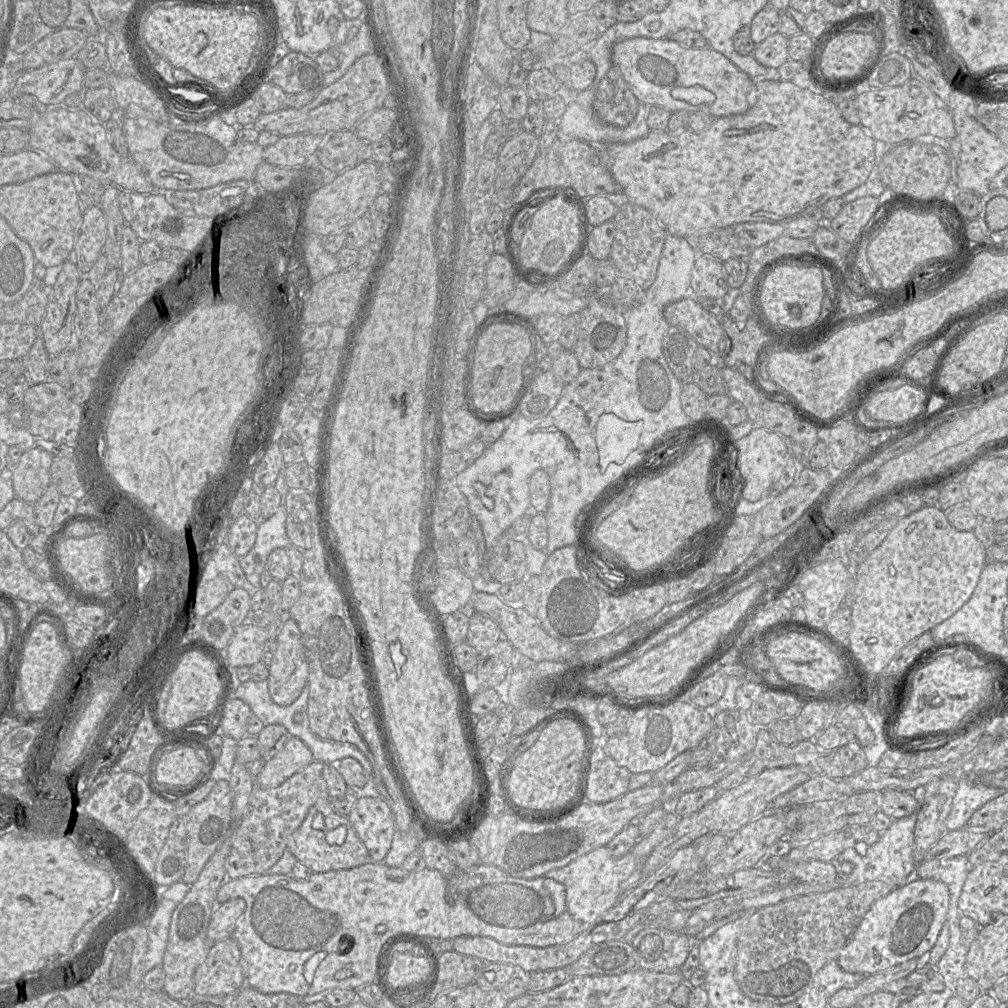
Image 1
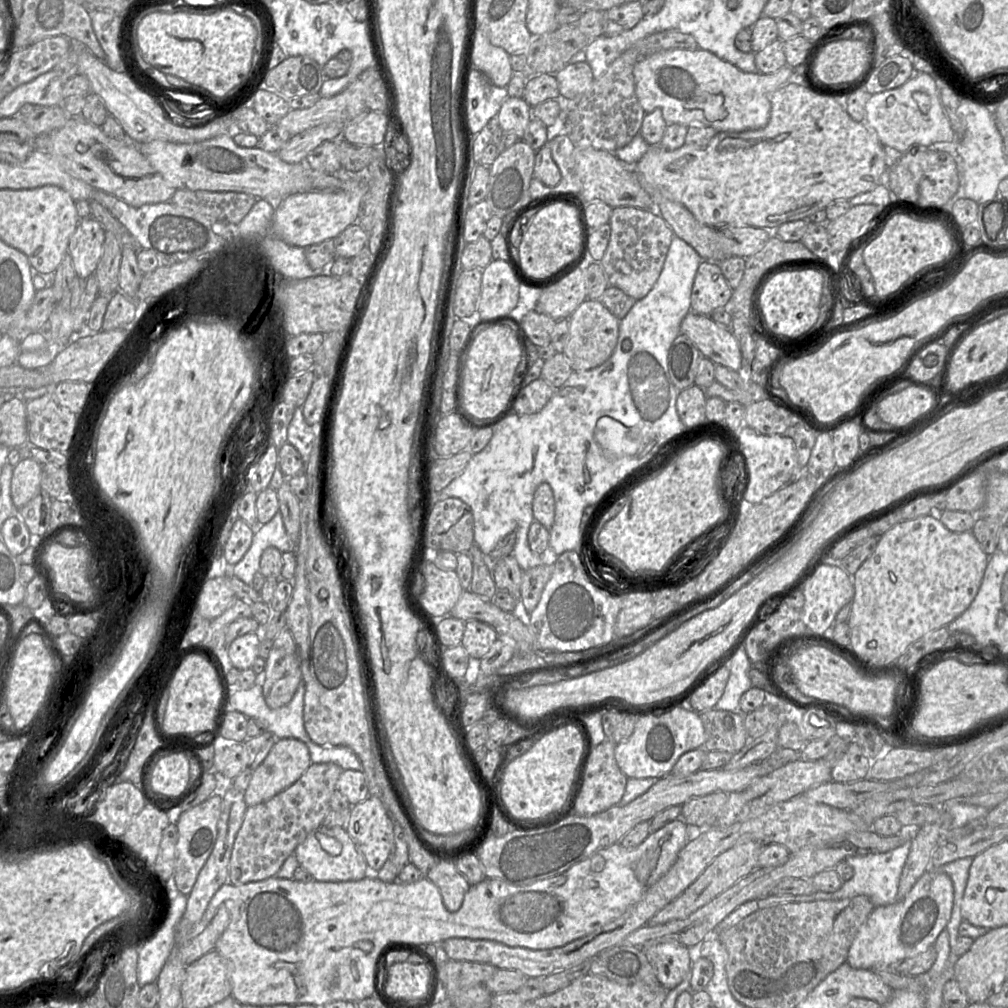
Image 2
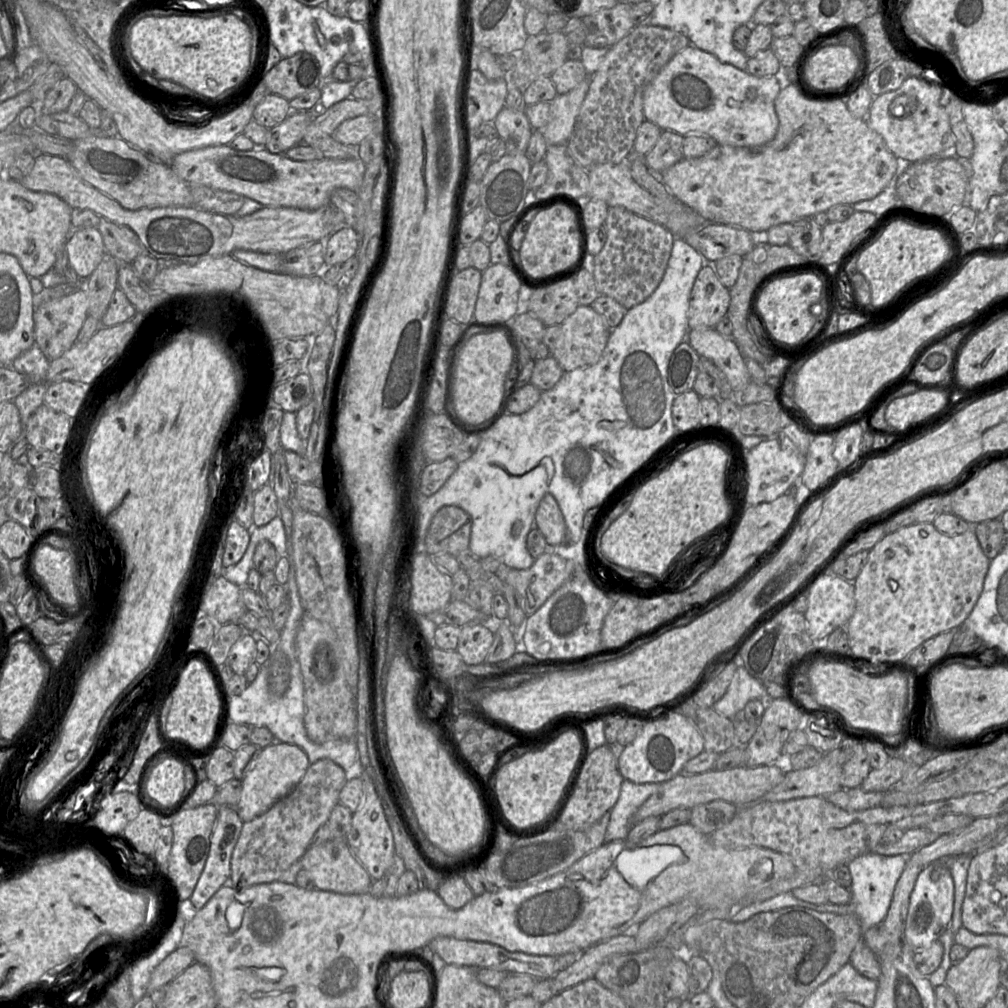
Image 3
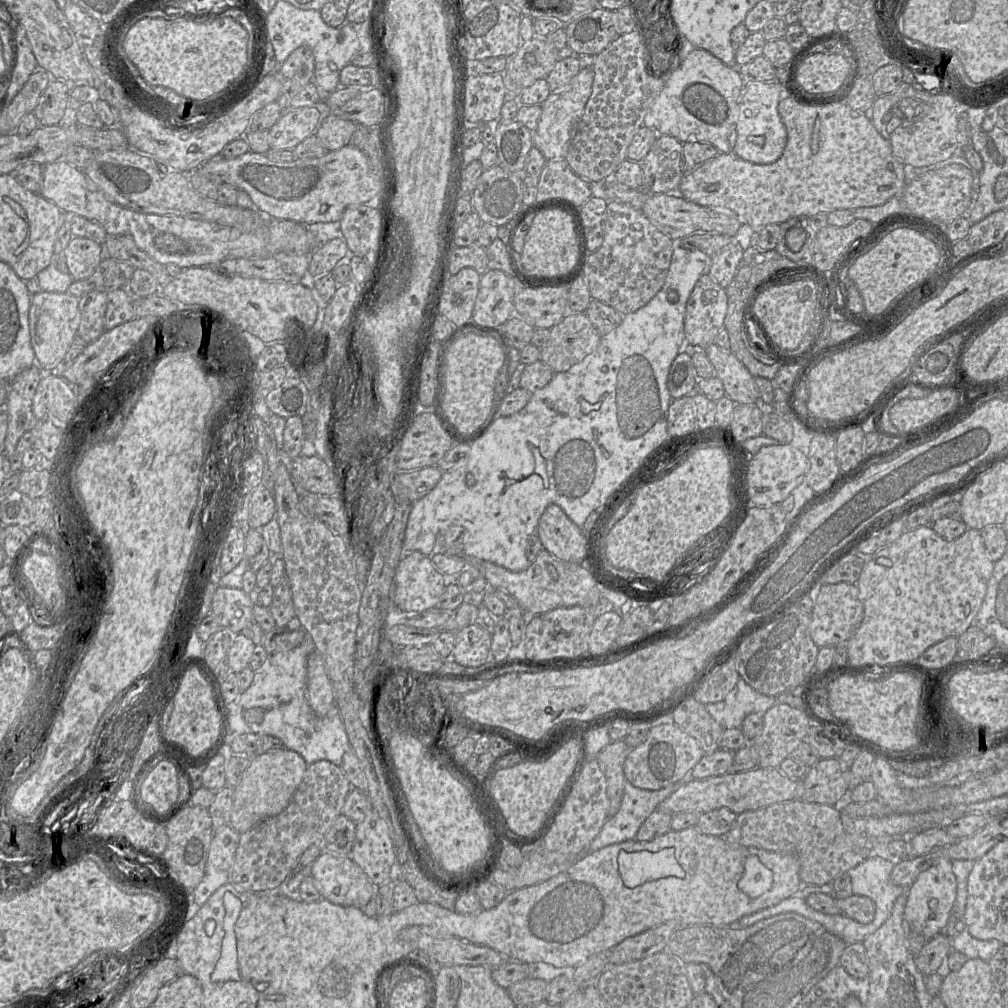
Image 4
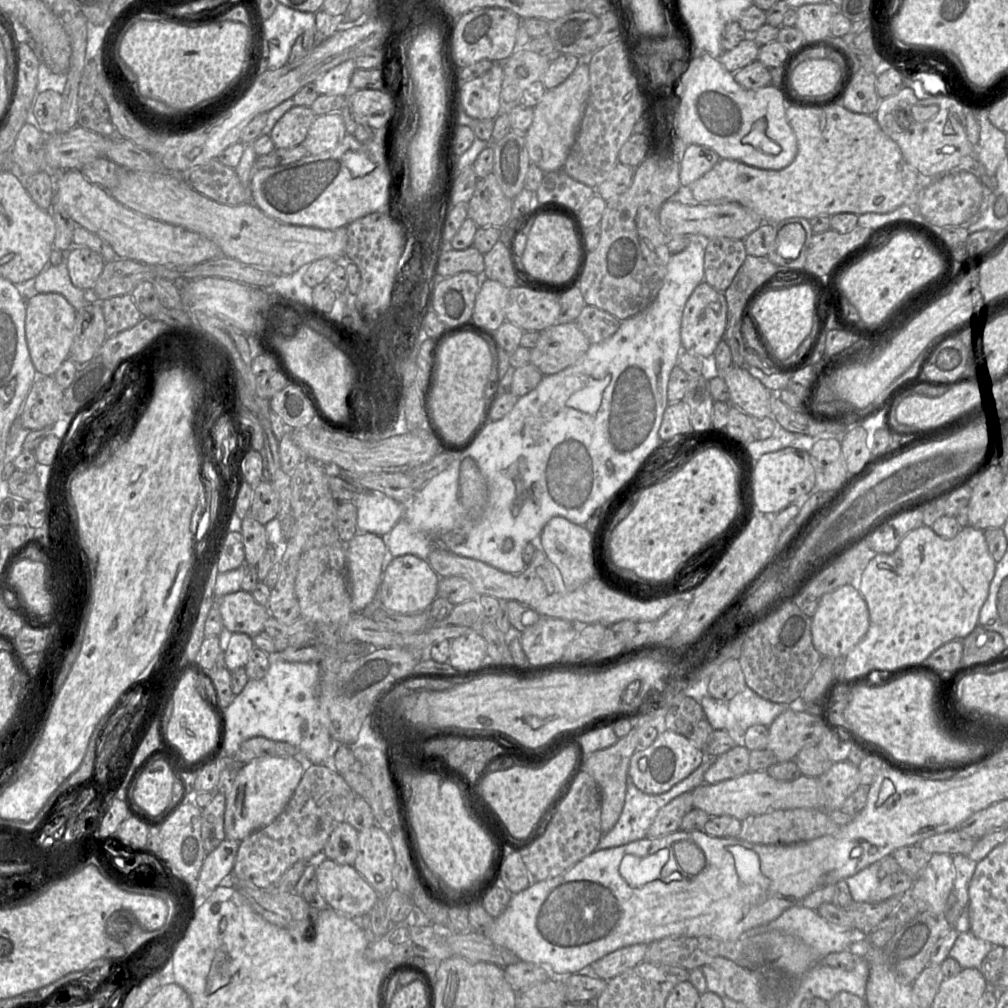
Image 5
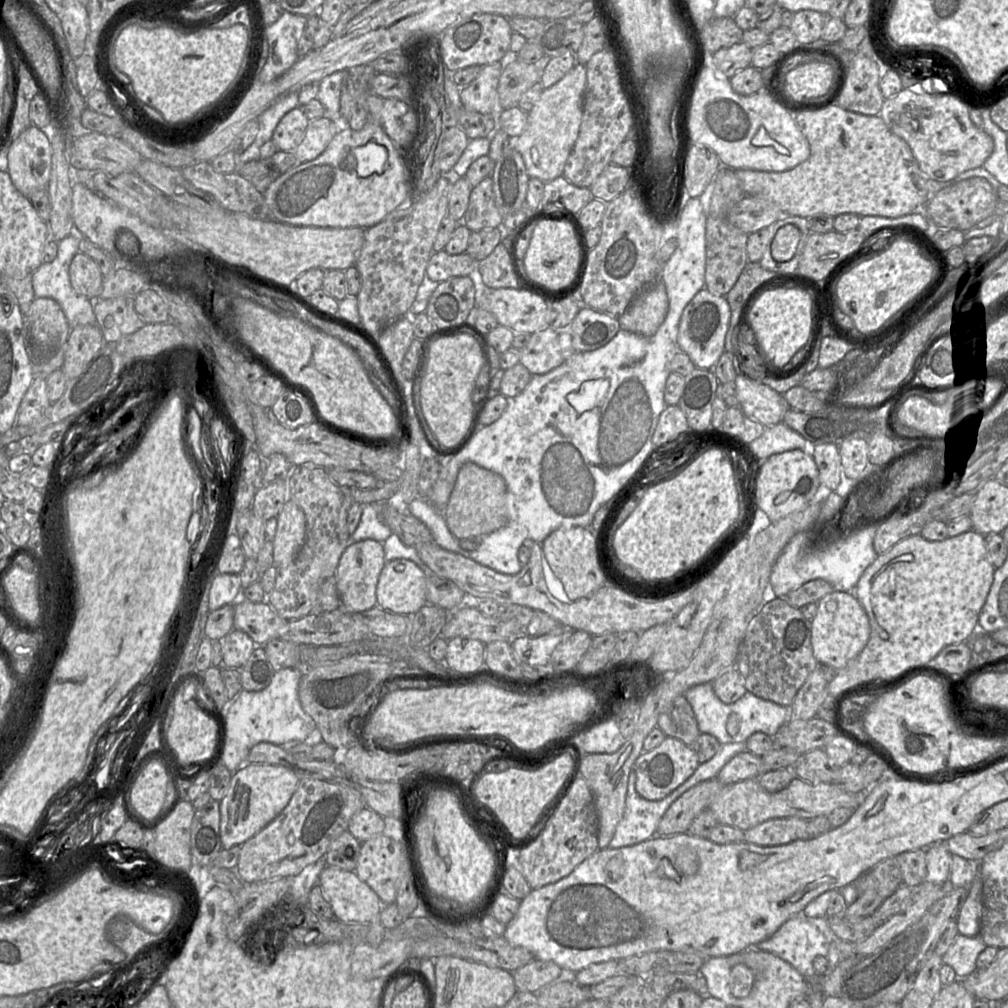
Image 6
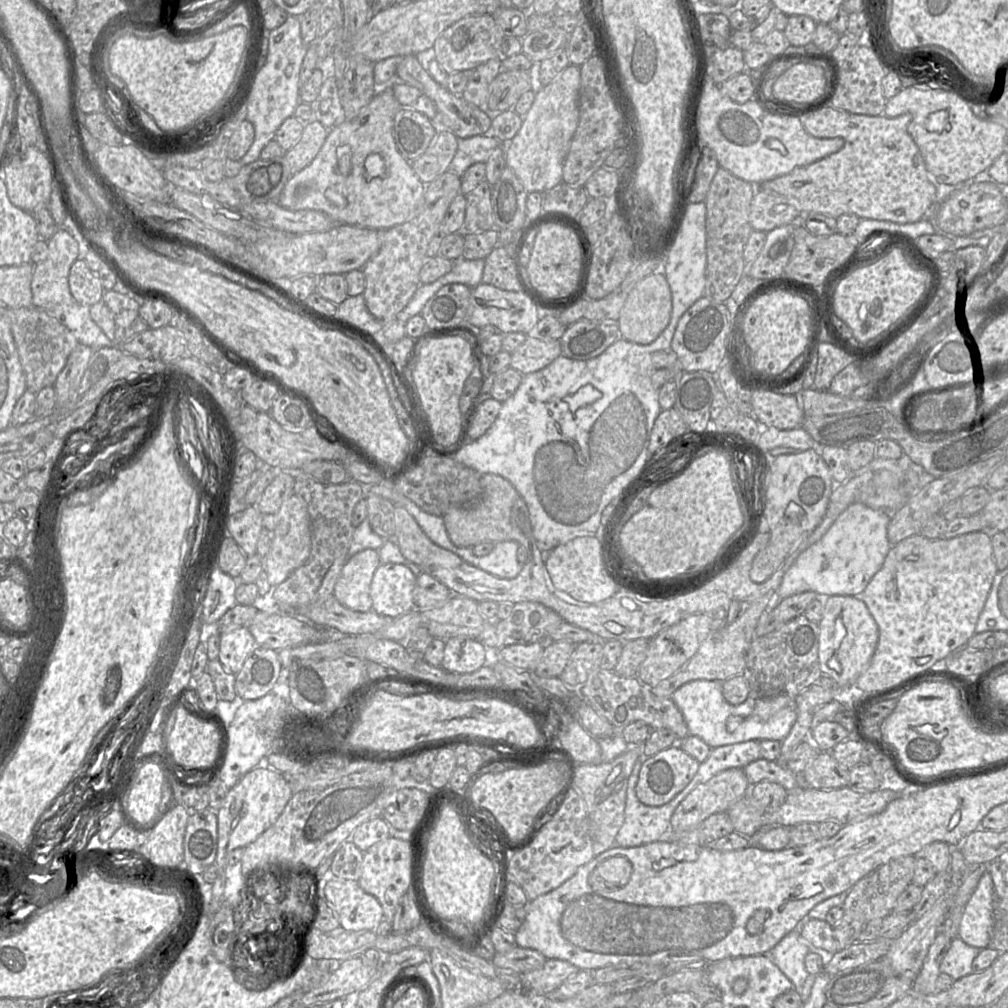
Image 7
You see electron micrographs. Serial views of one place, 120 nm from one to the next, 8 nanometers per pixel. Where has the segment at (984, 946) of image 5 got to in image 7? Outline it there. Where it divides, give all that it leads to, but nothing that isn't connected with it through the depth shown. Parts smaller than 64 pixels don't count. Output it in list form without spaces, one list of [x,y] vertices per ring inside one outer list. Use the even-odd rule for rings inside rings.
[[[960,937],[952,940],[951,946],[941,964],[941,973],[950,975],[958,980],[973,973],[973,961],[981,949],[966,944]]]

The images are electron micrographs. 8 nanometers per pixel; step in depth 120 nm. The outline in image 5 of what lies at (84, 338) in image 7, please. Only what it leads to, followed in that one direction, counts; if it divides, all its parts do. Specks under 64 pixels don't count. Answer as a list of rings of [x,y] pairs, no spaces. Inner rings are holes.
[[[71,249],[62,252],[62,261],[56,266],[48,266],[35,277],[34,287],[38,293],[59,293],[64,296],[67,301],[80,310],[86,302],[84,290],[73,285],[67,268],[68,256]]]

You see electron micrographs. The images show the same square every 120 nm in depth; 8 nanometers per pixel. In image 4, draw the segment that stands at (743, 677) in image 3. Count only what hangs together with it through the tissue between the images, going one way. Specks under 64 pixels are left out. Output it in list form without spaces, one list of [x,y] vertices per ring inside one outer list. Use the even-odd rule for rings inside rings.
[[[740,677],[724,700],[706,704],[705,707],[724,729],[730,729],[741,728],[747,715],[764,715],[776,703],[776,697],[756,691]]]

